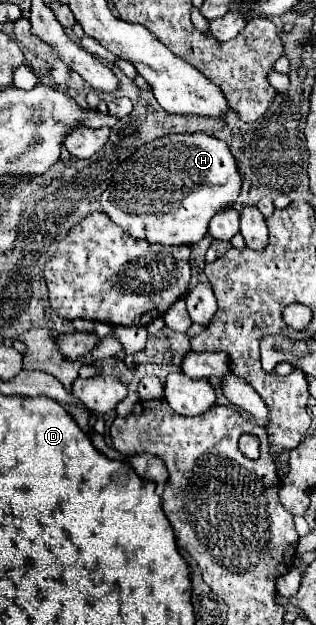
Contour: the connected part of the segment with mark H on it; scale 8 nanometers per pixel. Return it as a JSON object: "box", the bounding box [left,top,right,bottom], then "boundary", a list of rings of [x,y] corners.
{"box":[102,133,240,245],"boundary":[[[206,133],[168,135],[138,147],[120,163],[108,191],[102,193],[102,211],[134,239],[160,245],[194,245],[208,233],[212,215],[236,201],[240,175],[228,145]]]}

